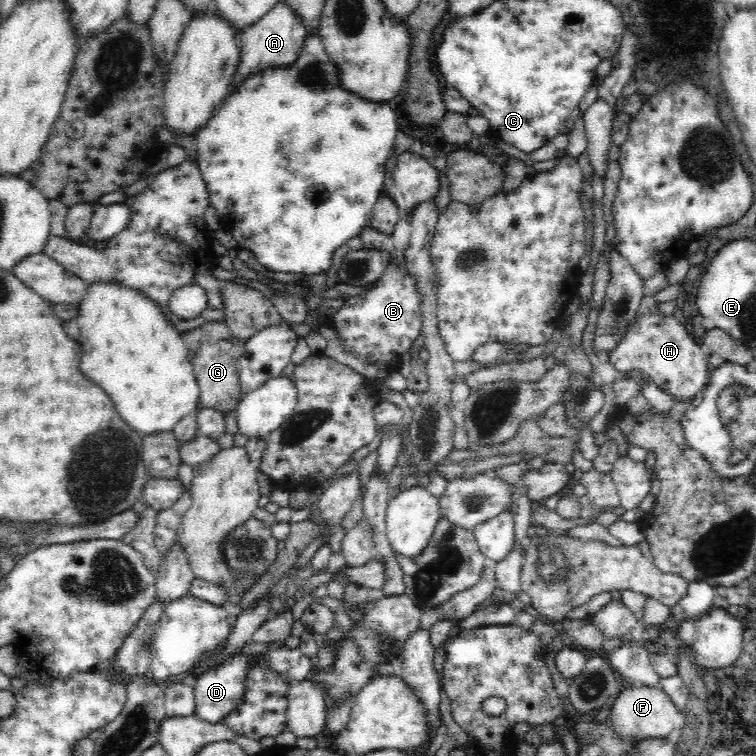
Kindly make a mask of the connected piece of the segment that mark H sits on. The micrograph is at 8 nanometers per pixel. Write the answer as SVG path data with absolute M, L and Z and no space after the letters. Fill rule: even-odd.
M659 312L642 316L632 328L628 329L614 347L609 361L619 371L638 371L646 375L663 391L679 398L678 402L689 403L707 384L710 372L706 366L707 357L705 347L694 341L679 315L666 316Z

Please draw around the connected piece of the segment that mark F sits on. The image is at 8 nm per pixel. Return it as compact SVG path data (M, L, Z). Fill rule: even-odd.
M627 685L622 687L619 694L613 698L614 708L608 721L614 731L624 739L643 739L644 737L667 737L672 730L684 727L687 716L678 709L676 703L662 687L650 685Z

